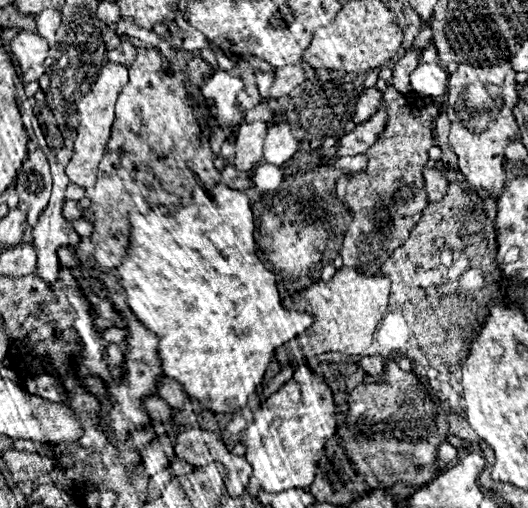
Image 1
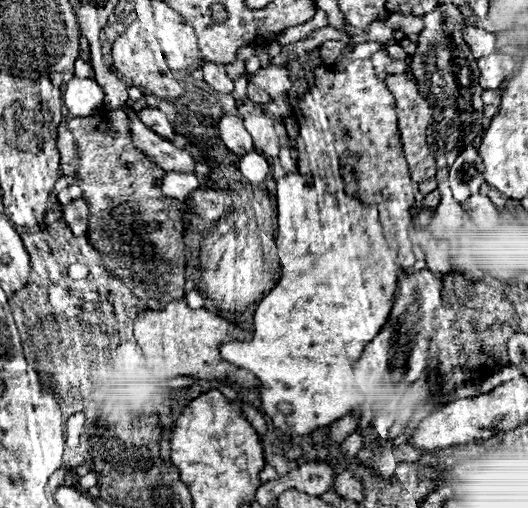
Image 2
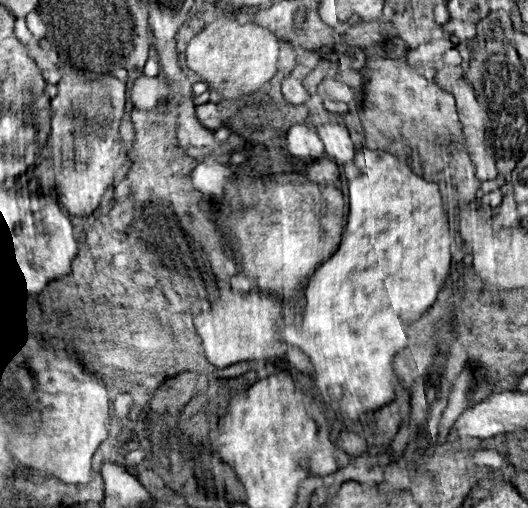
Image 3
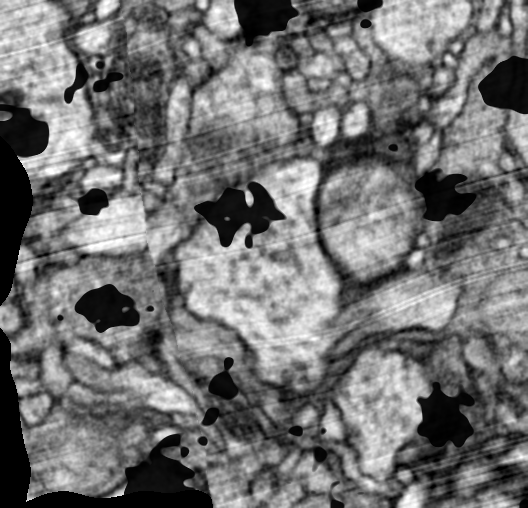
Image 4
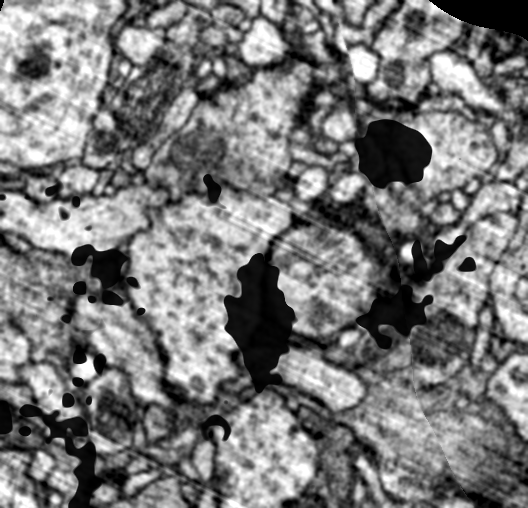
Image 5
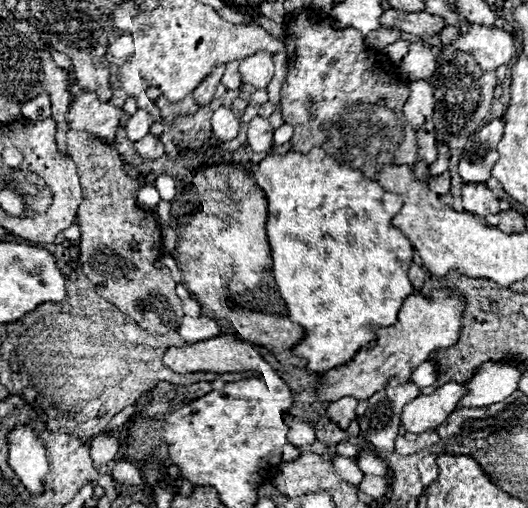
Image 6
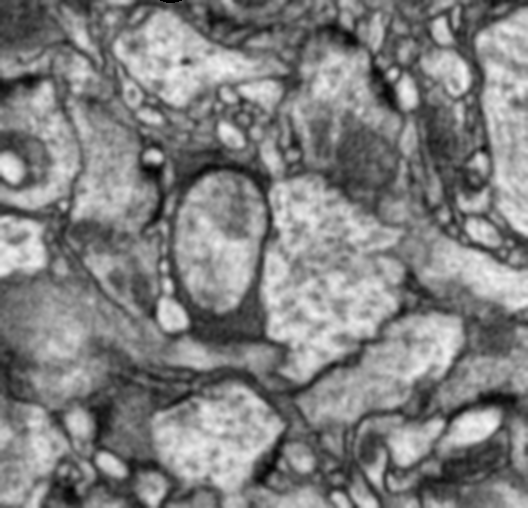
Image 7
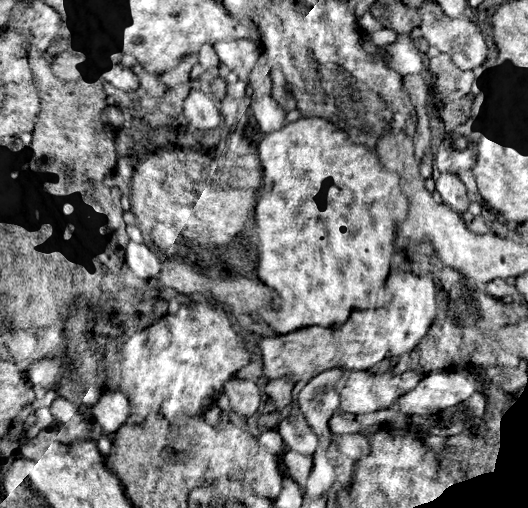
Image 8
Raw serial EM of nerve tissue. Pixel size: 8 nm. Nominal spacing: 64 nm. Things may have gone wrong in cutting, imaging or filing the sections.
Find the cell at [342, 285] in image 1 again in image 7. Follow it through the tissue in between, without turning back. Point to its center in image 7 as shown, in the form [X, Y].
[191, 353]

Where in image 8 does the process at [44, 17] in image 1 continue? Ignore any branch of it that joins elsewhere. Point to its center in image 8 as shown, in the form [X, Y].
[454, 0]

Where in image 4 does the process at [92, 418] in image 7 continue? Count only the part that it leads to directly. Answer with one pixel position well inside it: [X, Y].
[503, 415]

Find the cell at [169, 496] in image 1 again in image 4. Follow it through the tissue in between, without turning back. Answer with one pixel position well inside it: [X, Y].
[310, 475]

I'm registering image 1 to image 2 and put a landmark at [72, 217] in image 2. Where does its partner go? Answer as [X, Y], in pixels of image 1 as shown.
[442, 190]

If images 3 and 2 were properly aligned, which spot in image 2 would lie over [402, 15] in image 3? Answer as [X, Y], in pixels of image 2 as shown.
[337, 17]

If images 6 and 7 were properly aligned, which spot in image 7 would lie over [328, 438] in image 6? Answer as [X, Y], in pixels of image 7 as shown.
[325, 466]

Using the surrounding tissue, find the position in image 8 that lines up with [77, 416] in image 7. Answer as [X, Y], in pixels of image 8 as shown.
[45, 371]

